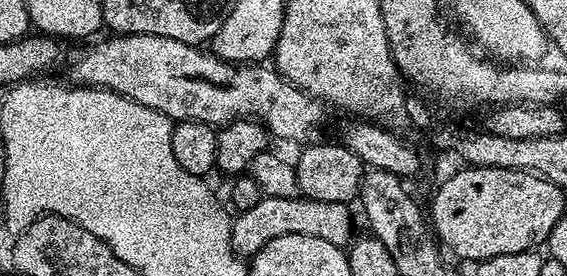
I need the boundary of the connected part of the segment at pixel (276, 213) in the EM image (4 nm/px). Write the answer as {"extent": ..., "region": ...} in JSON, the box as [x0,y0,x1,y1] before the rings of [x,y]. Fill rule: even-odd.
{"extent":[230,196,352,258],"region":[[[263,196],[256,206],[252,206],[252,210],[244,210],[233,217],[230,226],[232,246],[235,254],[243,258],[255,256],[264,245],[272,242],[272,238],[280,238],[284,234],[308,234],[312,238],[324,238],[324,242],[346,246],[352,240],[350,210],[347,205],[336,202]]]}

